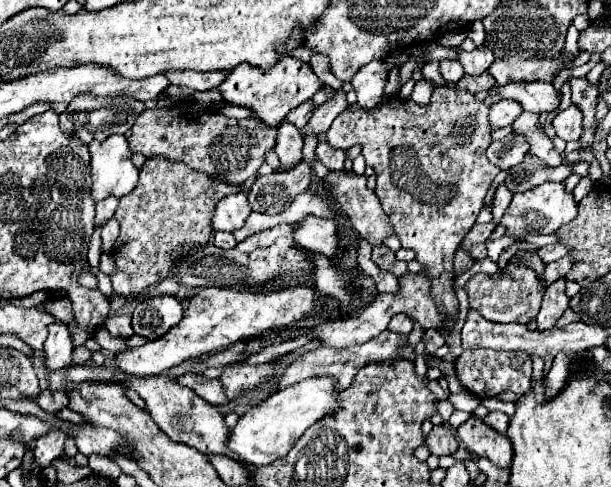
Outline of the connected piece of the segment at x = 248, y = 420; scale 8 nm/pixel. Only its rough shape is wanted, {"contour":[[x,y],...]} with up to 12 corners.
{"contour":[[331,376],[301,380],[241,416],[227,446],[257,468],[333,416]]}

